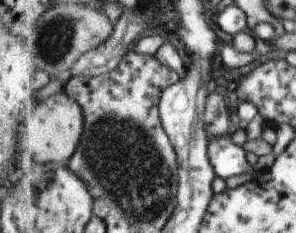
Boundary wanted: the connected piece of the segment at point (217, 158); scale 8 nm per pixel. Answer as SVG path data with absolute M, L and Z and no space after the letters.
M212 138L209 141L210 164L218 177L242 176L252 172L252 165L246 158L246 150L232 142L232 138Z

